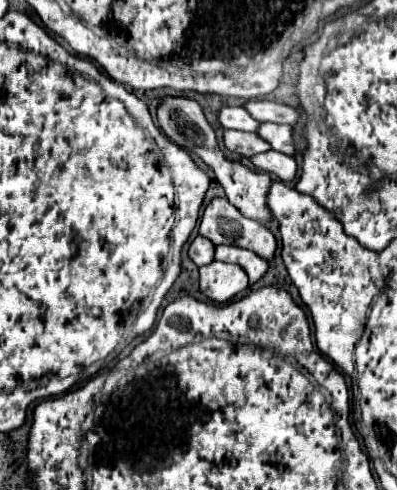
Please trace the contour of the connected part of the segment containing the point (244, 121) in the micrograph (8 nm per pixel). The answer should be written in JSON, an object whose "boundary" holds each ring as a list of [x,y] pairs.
{"boundary":[[[223,107],[219,111],[219,121],[225,129],[237,129],[237,131],[249,131],[249,133],[257,133],[261,125],[243,107]]]}

